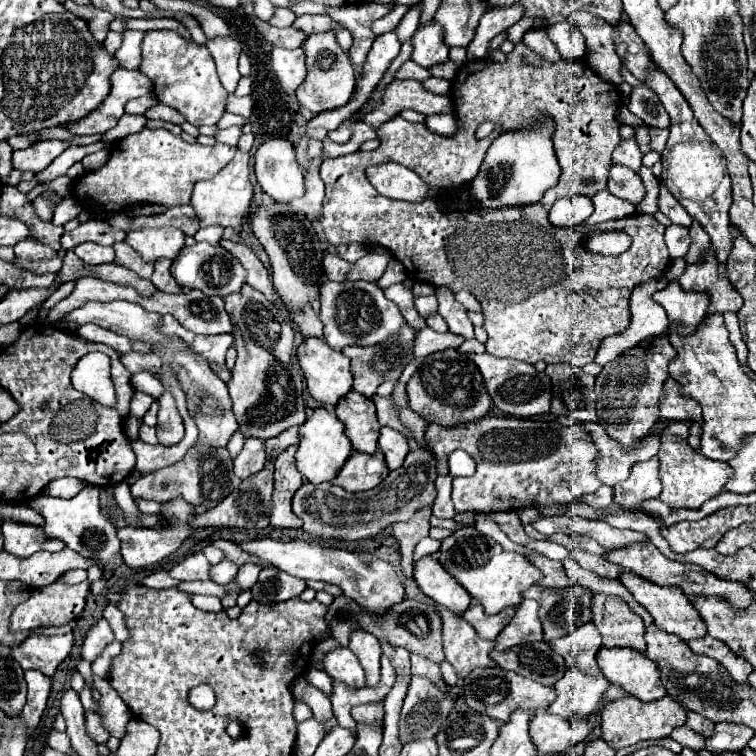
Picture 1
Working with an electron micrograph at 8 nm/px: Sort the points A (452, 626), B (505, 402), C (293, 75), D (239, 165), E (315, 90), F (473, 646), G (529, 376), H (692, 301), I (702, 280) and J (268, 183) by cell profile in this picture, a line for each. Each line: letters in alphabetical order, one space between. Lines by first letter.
A F
B G
C
D
E
H
I
J

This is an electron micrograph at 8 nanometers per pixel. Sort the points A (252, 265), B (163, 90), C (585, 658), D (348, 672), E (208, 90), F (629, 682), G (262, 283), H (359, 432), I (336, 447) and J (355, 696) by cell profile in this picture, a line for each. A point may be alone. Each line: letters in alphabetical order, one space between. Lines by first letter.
A G
B E
C
D
F
H
I
J

